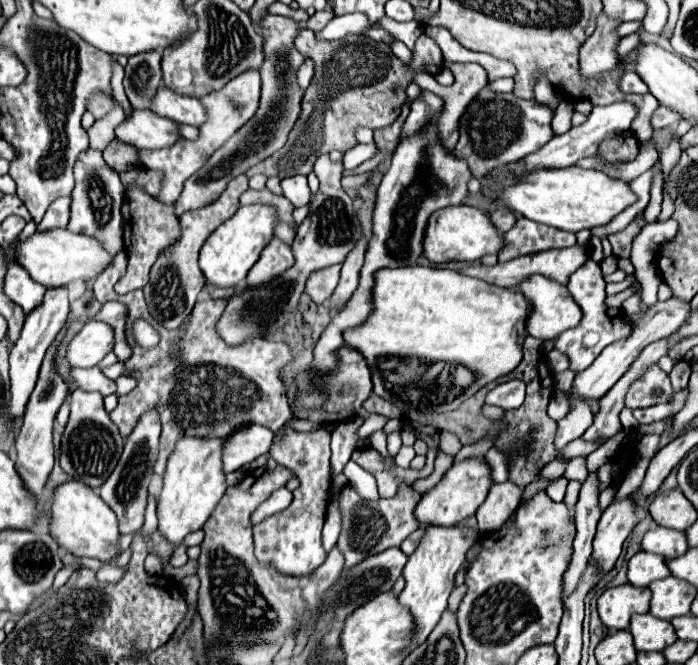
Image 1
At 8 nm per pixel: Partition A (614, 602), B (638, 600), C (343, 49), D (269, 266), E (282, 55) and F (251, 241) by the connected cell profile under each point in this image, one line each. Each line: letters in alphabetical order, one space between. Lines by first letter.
A B
C
D
E
F

